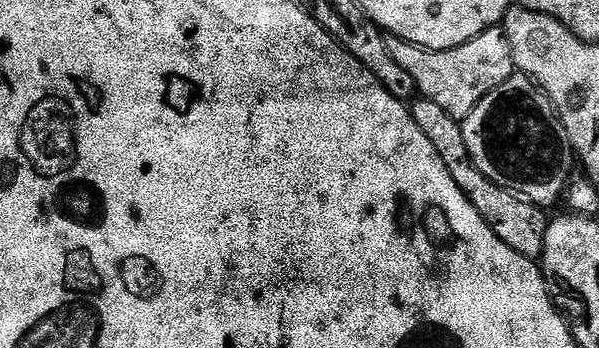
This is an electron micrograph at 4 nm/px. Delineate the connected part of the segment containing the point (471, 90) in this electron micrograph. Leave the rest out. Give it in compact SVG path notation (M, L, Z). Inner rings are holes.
M496 25L491 30L480 32L468 44L460 44L456 48L447 50L425 50L411 42L400 40L394 34L386 34L388 53L400 68L404 68L411 74L412 80L416 80L418 94L423 98L440 104L444 112L448 112L456 119L467 118L504 80L514 75L514 61L512 60L512 48L508 44L508 36L501 25Z

